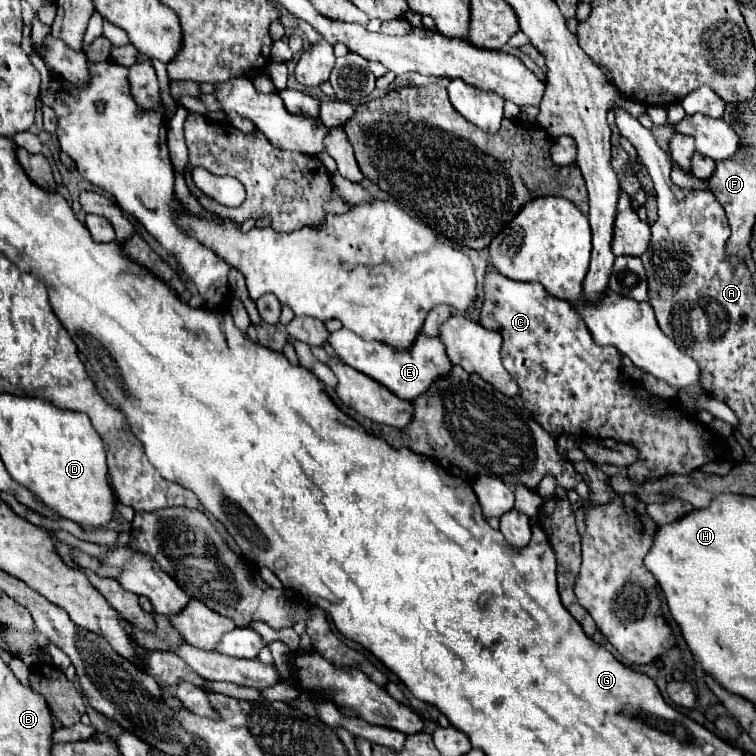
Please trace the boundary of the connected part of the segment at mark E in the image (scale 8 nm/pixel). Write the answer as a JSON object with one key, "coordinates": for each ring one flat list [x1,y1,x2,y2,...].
{"coordinates":[[346,327,330,333,328,341,334,347,336,355,346,365,354,367,360,373,366,373,368,377,376,379,378,383,388,387,394,395,406,401,414,401,418,395,422,395,422,391,426,391,426,387,430,387,430,383,434,383,434,379,438,379,438,375,446,375,446,371,450,371,452,367,442,339,438,337,430,339,430,337,424,337,422,333,414,341,414,345,406,351,394,351,392,347,380,341,364,341,362,337,358,337,354,331]]}

